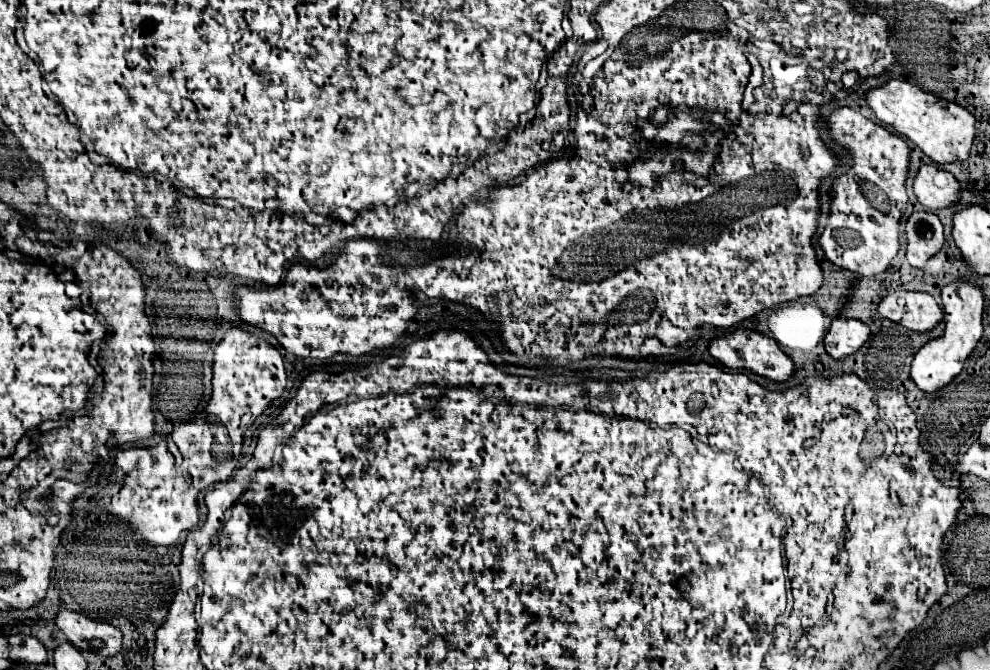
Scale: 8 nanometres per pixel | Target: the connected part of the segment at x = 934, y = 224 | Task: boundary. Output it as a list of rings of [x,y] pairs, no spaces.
[[[917,210],[905,222],[907,260],[915,268],[923,268],[925,260],[941,250],[945,236],[943,224],[933,212]]]

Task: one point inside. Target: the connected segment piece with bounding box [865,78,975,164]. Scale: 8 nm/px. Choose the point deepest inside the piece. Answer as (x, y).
(944, 131)

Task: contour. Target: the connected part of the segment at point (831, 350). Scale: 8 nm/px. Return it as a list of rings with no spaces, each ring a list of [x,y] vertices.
[[[833,318],[825,336],[825,350],[833,358],[849,356],[867,342],[869,334],[869,326],[857,318]]]

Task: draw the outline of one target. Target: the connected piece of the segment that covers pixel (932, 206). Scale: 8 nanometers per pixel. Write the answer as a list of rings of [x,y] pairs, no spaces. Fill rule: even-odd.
[[[923,164],[913,180],[913,192],[917,200],[929,210],[939,210],[957,200],[959,182],[947,170],[941,170],[933,164]]]

